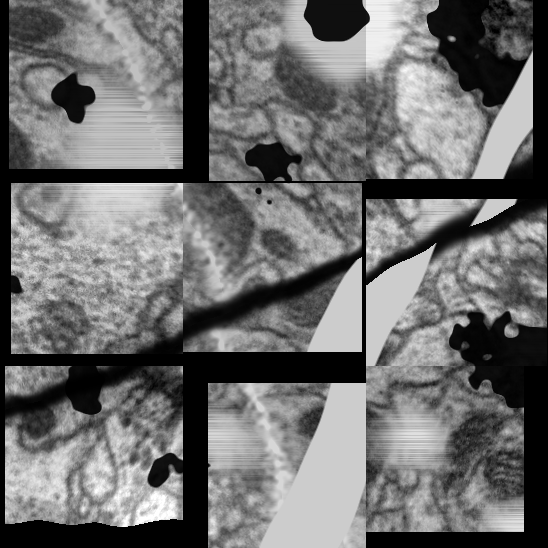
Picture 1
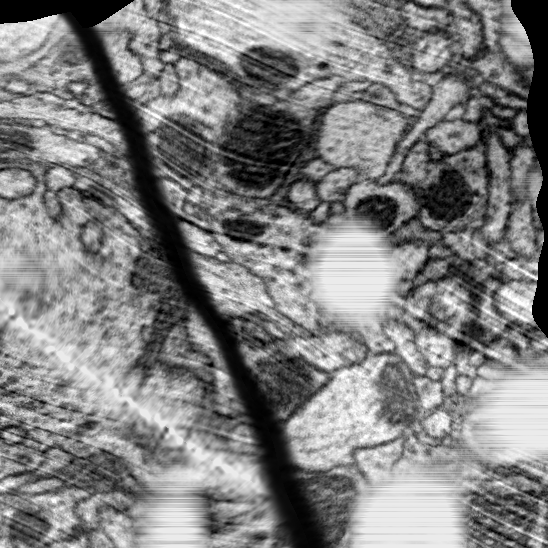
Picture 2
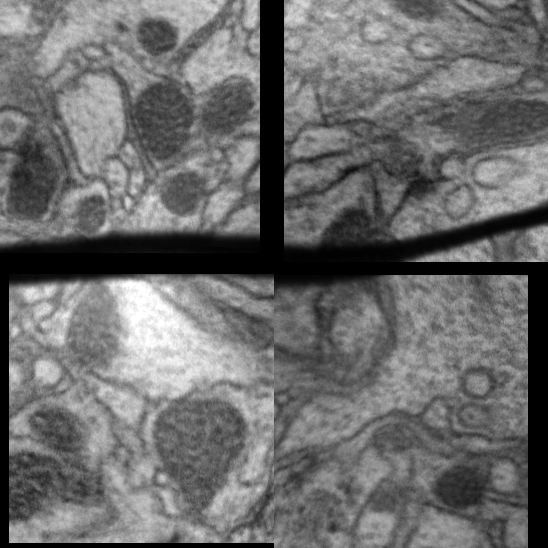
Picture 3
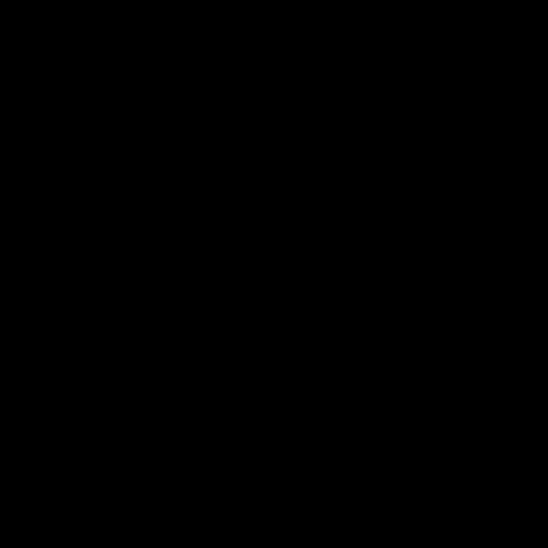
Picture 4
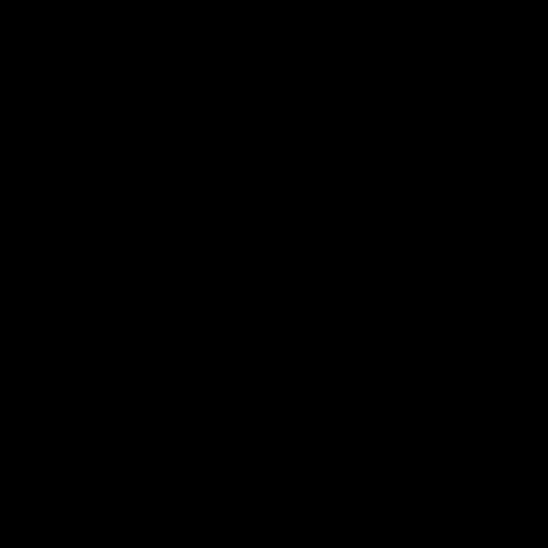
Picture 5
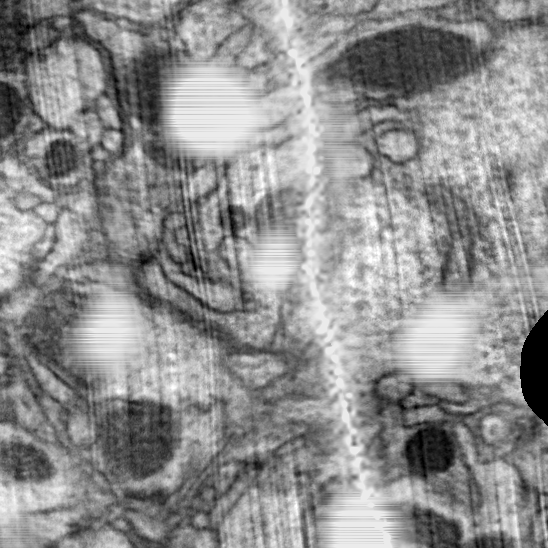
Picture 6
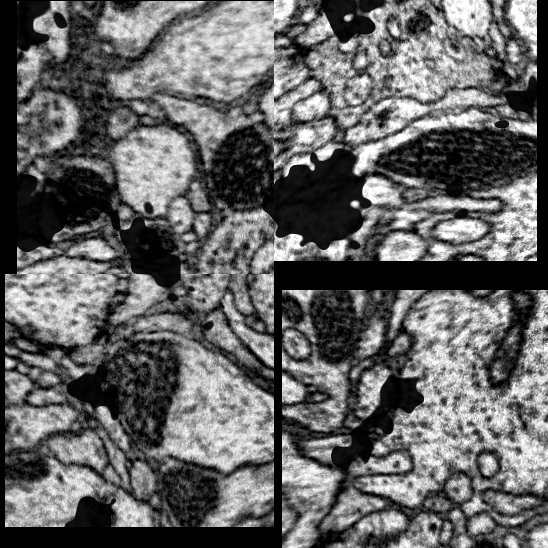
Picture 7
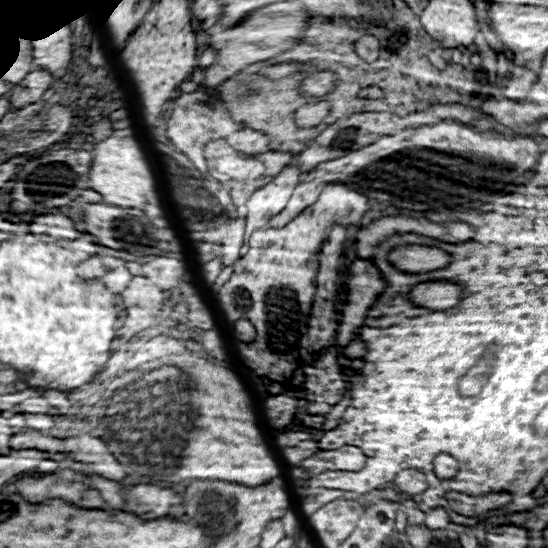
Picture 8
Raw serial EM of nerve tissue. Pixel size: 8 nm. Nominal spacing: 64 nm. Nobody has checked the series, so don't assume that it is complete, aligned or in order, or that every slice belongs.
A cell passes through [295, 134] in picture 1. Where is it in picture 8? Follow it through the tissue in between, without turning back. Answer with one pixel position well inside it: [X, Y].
[233, 233]

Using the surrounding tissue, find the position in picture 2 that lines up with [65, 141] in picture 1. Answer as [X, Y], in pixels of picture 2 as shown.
[33, 230]

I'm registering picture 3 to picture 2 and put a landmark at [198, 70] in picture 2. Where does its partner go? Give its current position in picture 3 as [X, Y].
[211, 41]

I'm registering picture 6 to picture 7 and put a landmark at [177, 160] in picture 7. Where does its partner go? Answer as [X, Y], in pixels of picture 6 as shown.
[90, 74]

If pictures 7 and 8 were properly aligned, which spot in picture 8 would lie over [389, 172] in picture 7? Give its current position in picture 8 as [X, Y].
[351, 187]

